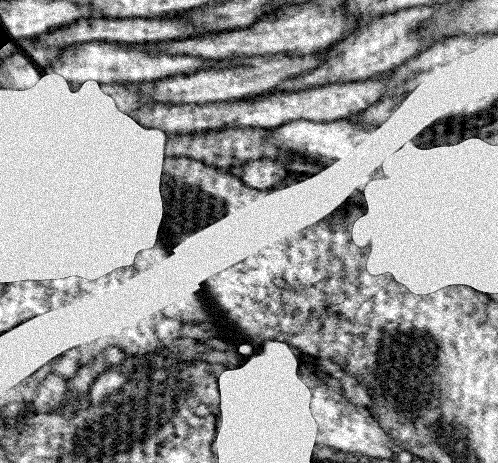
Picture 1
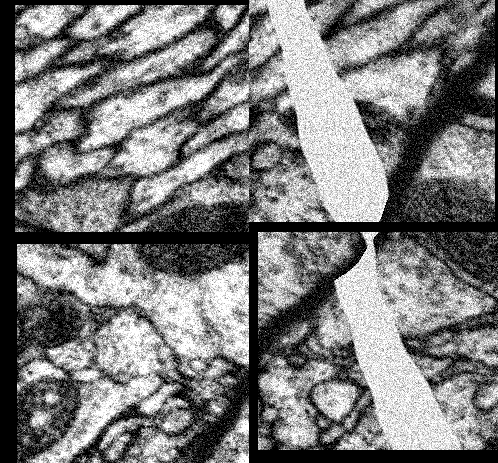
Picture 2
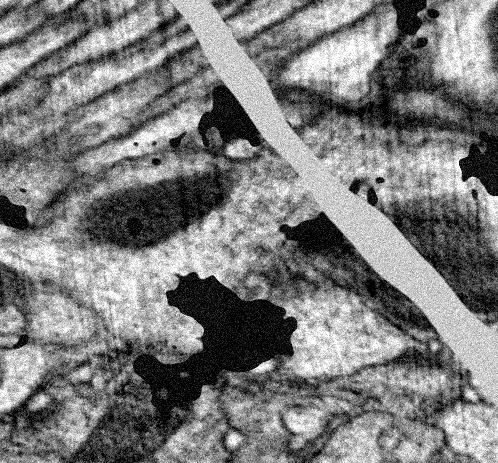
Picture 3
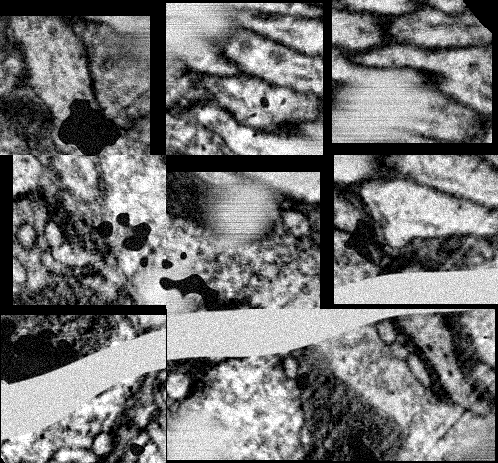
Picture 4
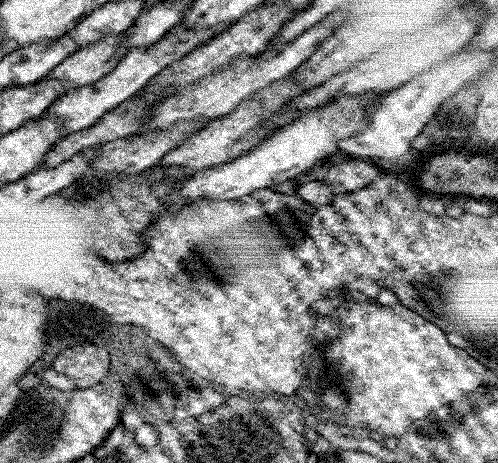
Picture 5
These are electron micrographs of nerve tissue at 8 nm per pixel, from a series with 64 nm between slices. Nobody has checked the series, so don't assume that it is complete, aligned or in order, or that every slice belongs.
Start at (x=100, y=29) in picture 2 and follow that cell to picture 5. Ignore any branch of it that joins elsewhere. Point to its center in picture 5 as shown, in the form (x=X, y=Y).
(x=161, y=14)

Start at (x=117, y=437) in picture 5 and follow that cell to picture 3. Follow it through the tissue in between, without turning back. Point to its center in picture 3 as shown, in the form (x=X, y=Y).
(x=43, y=401)

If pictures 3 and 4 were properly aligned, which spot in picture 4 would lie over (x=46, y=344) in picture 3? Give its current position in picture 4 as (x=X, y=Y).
(x=46, y=175)

